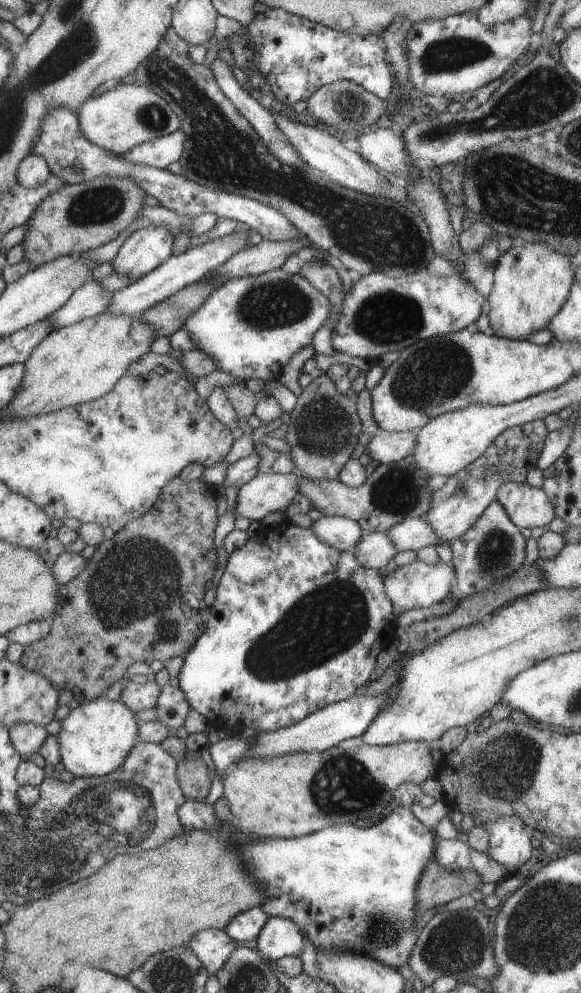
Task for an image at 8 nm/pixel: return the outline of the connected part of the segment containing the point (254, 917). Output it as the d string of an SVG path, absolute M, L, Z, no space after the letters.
M259 907L247 908L247 910L235 914L225 924L223 930L235 942L256 940L268 917L268 914L265 914Z

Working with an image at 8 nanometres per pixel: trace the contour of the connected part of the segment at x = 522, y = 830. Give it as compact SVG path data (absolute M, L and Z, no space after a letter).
M501 816L495 820L495 822L484 822L483 828L487 832L488 846L485 854L493 860L493 862L499 864L502 869L503 875L517 872L519 866L525 864L529 859L531 852L531 844L529 839L531 838L531 828L525 826L521 822L519 816Z

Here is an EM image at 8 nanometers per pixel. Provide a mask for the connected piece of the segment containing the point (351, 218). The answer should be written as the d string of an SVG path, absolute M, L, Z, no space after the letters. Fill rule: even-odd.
M169 30L159 39L157 48L143 60L133 72L135 83L157 94L167 102L169 108L180 120L180 128L185 132L183 150L178 158L180 175L187 180L209 186L229 194L239 195L254 200L280 212L297 232L305 235L319 249L325 250L331 260L338 265L358 272L361 276L372 272L381 272L385 276L400 279L404 274L419 272L431 262L435 256L430 241L429 230L423 217L416 211L403 206L401 202L369 196L342 187L328 179L317 169L309 167L308 172L287 166L279 162L275 156L263 146L257 132L231 104L215 82L209 66L193 63L187 54L188 44Z

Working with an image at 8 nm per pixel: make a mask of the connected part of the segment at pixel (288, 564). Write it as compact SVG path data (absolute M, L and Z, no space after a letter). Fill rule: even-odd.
M286 520L270 528L259 526L255 535L247 539L243 546L228 554L214 602L210 606L205 630L196 638L187 656L183 658L182 666L175 678L177 686L183 691L189 708L205 717L213 734L230 732L231 735L238 736L244 728L252 728L257 733L263 733L293 725L324 706L349 698L357 688L369 682L369 673L376 664L377 654L385 650L396 638L396 621L393 619L392 606L383 592L383 581L377 570L362 567L350 552L335 550L319 542L319 538L311 534L309 527L300 528Z

